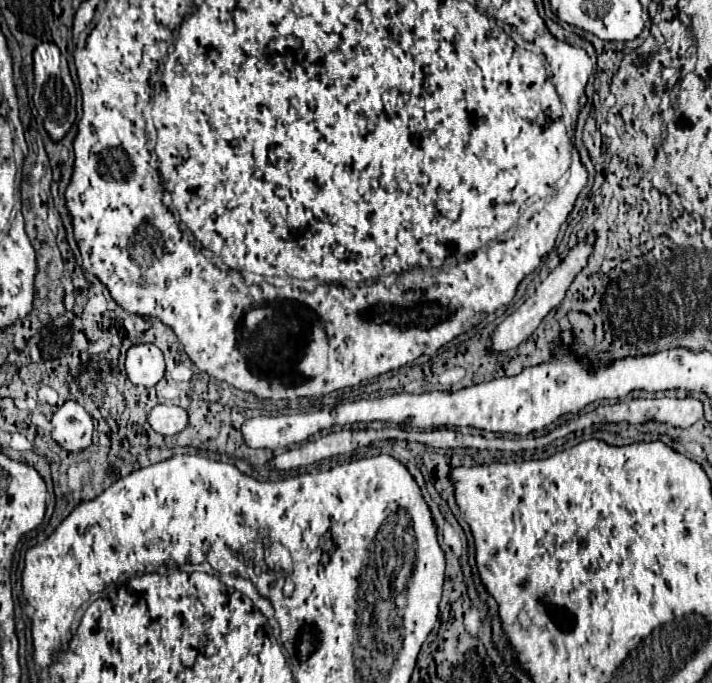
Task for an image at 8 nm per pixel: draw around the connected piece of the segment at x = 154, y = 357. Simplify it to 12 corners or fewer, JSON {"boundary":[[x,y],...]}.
{"boundary":[[153,343],[133,345],[125,369],[131,383],[153,387],[165,373]]}

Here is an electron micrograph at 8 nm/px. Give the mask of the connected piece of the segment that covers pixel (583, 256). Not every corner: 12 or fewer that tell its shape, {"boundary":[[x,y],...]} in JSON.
{"boundary":[[595,235],[569,251],[513,315],[495,329],[509,351],[563,301],[585,267]]}

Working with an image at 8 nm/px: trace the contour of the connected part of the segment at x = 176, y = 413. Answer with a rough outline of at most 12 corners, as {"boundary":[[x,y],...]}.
{"boundary":[[155,405],[147,421],[161,435],[187,427],[187,411]]}

